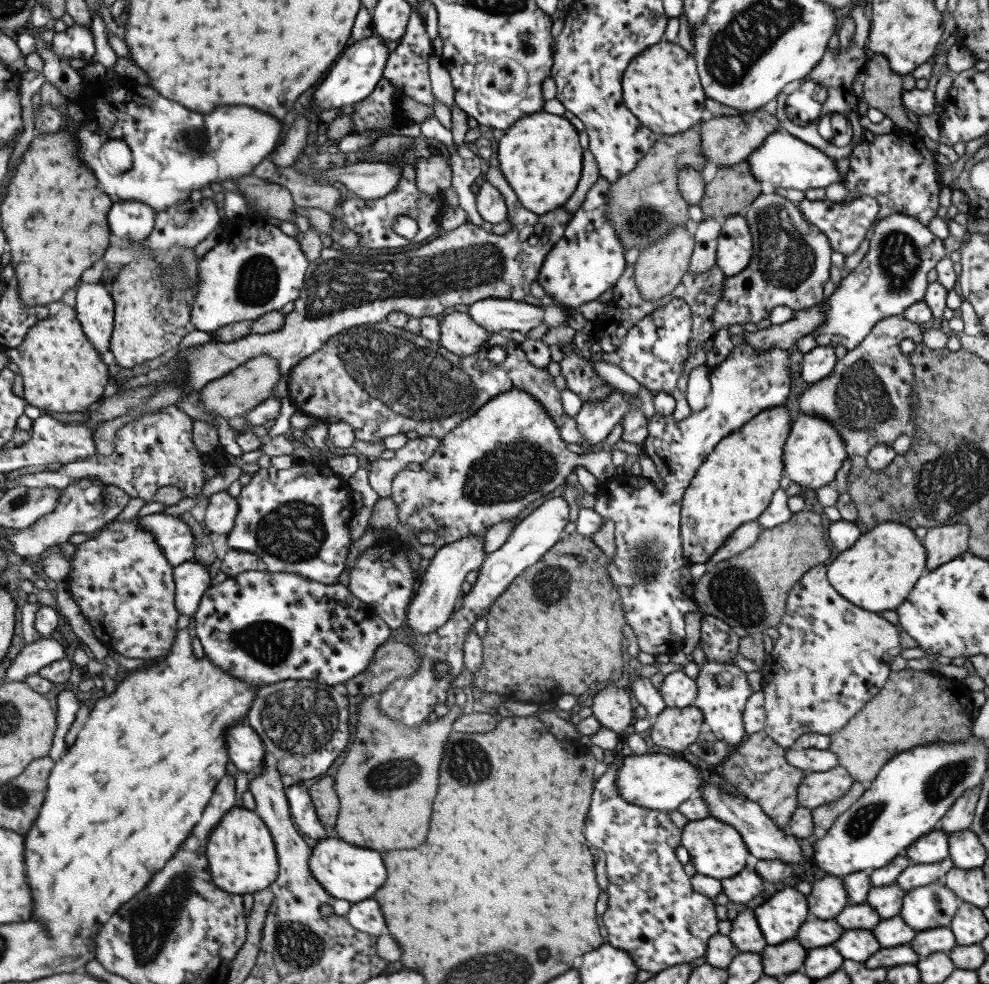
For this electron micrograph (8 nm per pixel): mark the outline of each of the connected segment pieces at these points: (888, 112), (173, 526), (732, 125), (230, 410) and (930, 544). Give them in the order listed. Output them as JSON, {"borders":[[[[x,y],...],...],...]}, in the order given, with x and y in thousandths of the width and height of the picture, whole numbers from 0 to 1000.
{"borders":[[[[879,55],[874,73],[874,100],[870,105],[890,111],[894,118],[903,122],[906,129],[926,137],[927,127],[918,121],[912,106],[913,81],[900,69],[894,56]]],[[[164,520],[146,523],[142,530],[147,540],[155,543],[158,553],[175,577],[195,568],[197,545],[194,543],[193,535],[190,535],[182,525]]],[[[767,110],[763,113],[755,113],[750,117],[733,117],[709,123],[706,126],[708,134],[708,143],[710,143],[710,155],[714,159],[716,166],[726,169],[738,170],[747,167],[760,158],[764,150],[768,150],[772,142],[783,134],[791,132],[785,117]]],[[[260,362],[221,385],[210,388],[208,392],[201,396],[201,409],[203,409],[204,416],[208,420],[218,420],[220,424],[231,427],[243,424],[275,402],[283,383],[280,366],[277,366],[274,362]]],[[[965,532],[937,538],[932,552],[937,561],[936,580],[965,569],[980,557],[982,539],[977,532]]]]}

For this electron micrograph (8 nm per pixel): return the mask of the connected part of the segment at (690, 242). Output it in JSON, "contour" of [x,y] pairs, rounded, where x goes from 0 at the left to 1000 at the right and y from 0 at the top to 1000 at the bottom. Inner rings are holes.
{"contour":[[[685,228],[680,234],[669,244],[664,244],[661,248],[651,251],[647,254],[644,265],[641,269],[641,284],[643,284],[643,291],[651,305],[667,305],[677,299],[690,286],[690,282],[696,277],[700,255],[703,249],[701,237],[695,234],[694,229]]]}

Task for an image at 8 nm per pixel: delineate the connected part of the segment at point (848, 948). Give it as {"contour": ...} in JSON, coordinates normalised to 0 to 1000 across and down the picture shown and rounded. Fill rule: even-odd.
{"contour":[[[874,944],[854,945],[842,961],[849,966],[854,975],[871,979],[874,979],[891,963],[884,948]]]}

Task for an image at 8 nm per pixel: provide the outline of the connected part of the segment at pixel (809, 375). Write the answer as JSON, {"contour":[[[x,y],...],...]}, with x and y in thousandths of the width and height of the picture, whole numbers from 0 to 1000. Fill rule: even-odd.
{"contour":[[[825,352],[819,358],[812,359],[811,384],[818,391],[835,384],[843,376],[847,366],[843,355],[838,352]]]}

